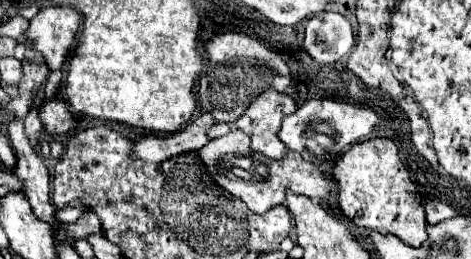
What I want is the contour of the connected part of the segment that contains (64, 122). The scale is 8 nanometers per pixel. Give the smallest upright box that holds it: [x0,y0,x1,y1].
[41,99,75,135]

